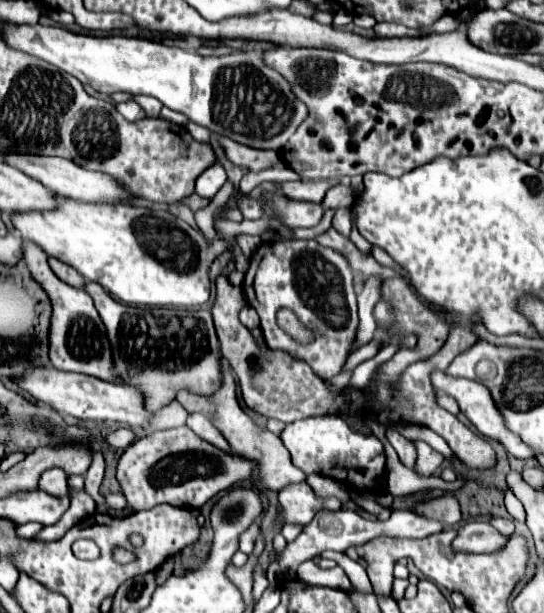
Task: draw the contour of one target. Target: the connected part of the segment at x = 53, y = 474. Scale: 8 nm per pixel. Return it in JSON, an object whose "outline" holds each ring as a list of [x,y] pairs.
{"outline":[[[47,469],[43,471],[39,485],[45,493],[49,493],[51,497],[61,497],[61,469]]]}

